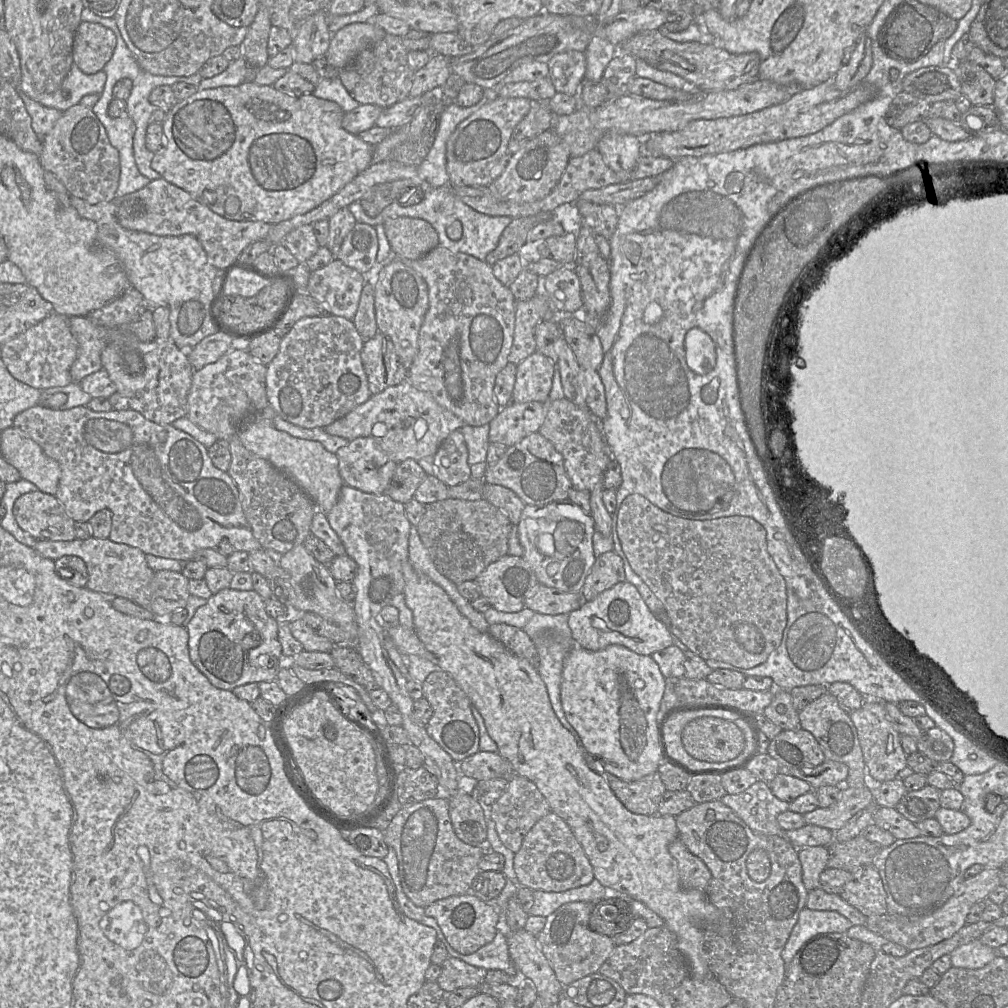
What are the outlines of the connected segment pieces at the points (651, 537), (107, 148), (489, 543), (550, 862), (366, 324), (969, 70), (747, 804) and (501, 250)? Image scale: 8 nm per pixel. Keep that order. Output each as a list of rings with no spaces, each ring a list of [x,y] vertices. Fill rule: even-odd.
[[[630,494],[623,500],[618,510],[617,534],[631,568],[661,601],[669,618],[669,628],[673,637],[682,642],[687,650],[704,660],[722,661],[739,668],[748,669],[765,662],[769,655],[779,647],[787,623],[786,583],[767,551],[764,527],[753,518],[727,516],[711,520],[690,520],[659,509],[640,494]]]
[[[80,103],[62,113],[42,141],[40,163],[66,187],[70,196],[91,205],[116,199],[120,178],[119,153],[111,145],[106,130],[92,109]]]
[[[447,498],[425,505],[417,531],[437,570],[458,585],[477,579],[491,563],[508,554],[512,525],[504,511],[485,499]]]
[[[553,812],[538,820],[525,835],[514,856],[519,887],[545,892],[563,892],[593,881],[594,872],[582,846],[567,823]]]
[[[375,263],[367,273],[363,274],[364,286],[352,322],[364,340],[373,338],[378,332],[375,317],[374,292],[375,283],[383,265],[384,264]]]
[[[962,60],[956,67],[961,93],[974,106],[994,106],[996,80],[981,66]]]
[[[757,780],[749,788],[738,794],[726,793],[720,801],[732,809],[734,813],[745,822],[755,833],[764,835],[785,836],[785,831],[779,826],[777,816],[789,810],[789,803],[778,799],[770,790],[769,783]]]
[[[541,212],[533,216],[512,219],[501,234],[497,247],[487,255],[485,262],[492,266],[505,257],[517,254],[526,243],[531,229],[552,218],[551,212]]]

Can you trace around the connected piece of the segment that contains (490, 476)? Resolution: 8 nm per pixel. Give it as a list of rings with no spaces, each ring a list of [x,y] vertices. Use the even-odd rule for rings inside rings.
[[[539,432],[527,435],[508,447],[497,462],[488,464],[484,480],[486,483],[501,485],[512,490],[526,505],[544,505],[566,500],[572,488],[561,454]]]

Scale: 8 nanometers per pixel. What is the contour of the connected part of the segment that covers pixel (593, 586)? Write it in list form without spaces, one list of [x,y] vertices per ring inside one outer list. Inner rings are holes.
[[[615,551],[596,557],[582,588],[583,601],[590,601],[603,591],[625,581],[623,561]]]

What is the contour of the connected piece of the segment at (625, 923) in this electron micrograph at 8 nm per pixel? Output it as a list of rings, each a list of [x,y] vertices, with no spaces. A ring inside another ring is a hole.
[[[606,898],[593,905],[588,927],[610,938],[624,933],[634,921],[630,905],[622,898]]]

